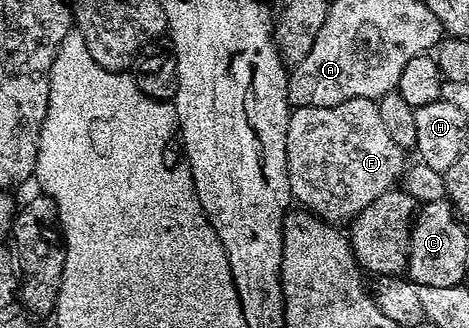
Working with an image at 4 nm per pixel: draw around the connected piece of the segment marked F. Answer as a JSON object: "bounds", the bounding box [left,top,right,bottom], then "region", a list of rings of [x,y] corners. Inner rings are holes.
{"bounds":[287,98,407,224],"region":[[[356,98],[355,100],[343,100],[343,104],[335,104],[331,108],[323,108],[322,106],[303,108],[299,106],[290,113],[289,123],[287,124],[287,172],[291,180],[291,192],[298,203],[302,202],[305,205],[302,207],[308,213],[315,214],[330,224],[348,223],[357,214],[363,212],[373,200],[379,196],[383,196],[383,192],[394,189],[395,183],[405,173],[405,167],[407,165],[407,159],[405,158],[407,158],[406,151],[401,150],[399,144],[395,144],[395,140],[391,140],[390,133],[383,128],[382,119],[379,116],[379,108],[374,99]]]}

